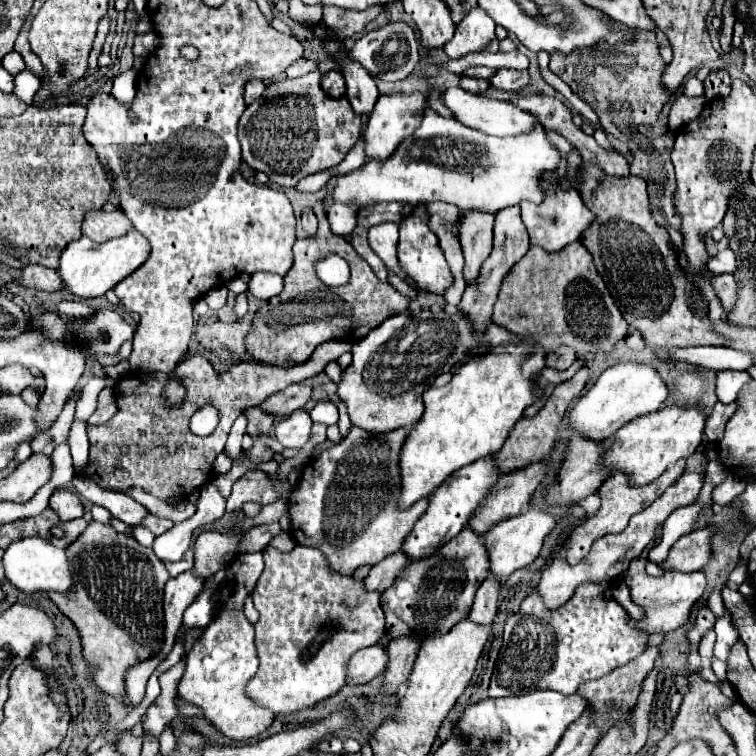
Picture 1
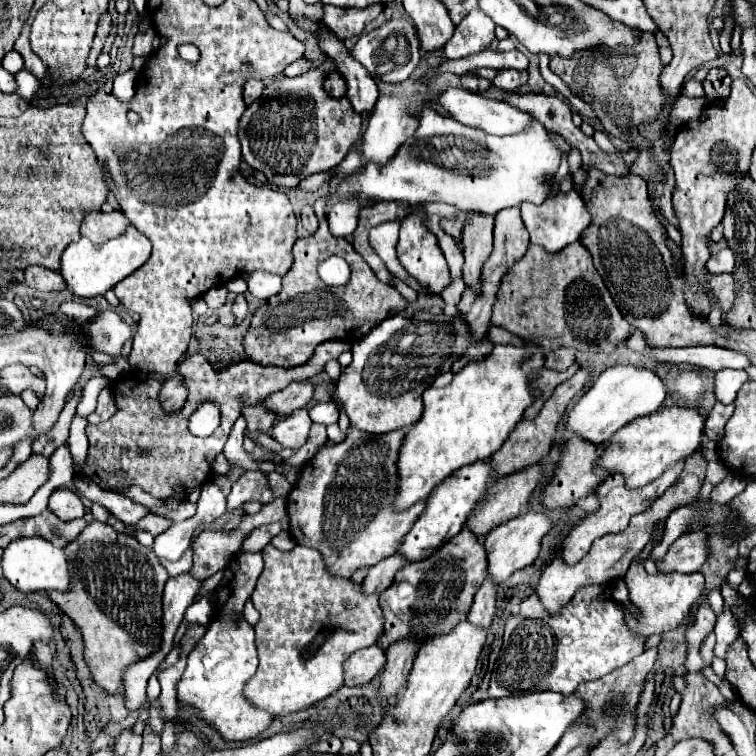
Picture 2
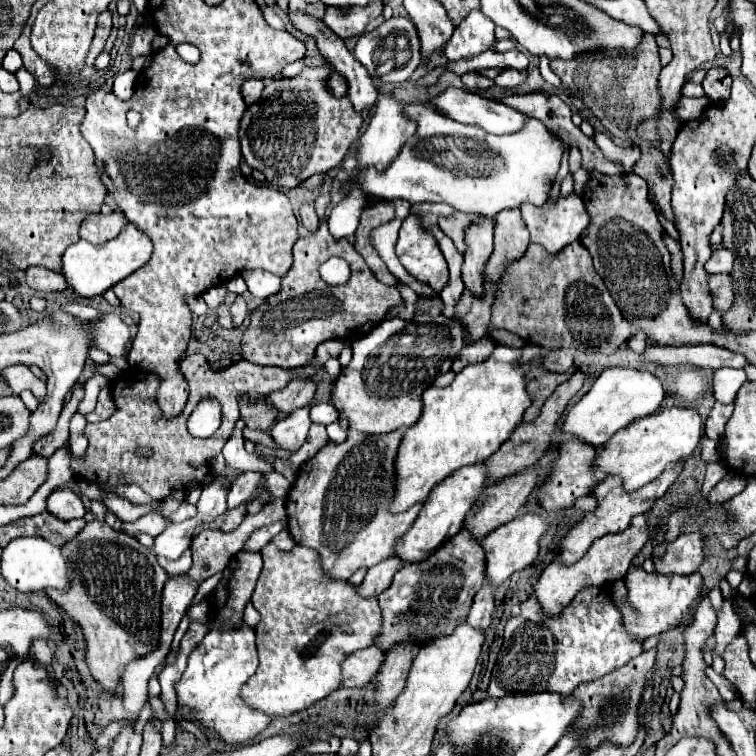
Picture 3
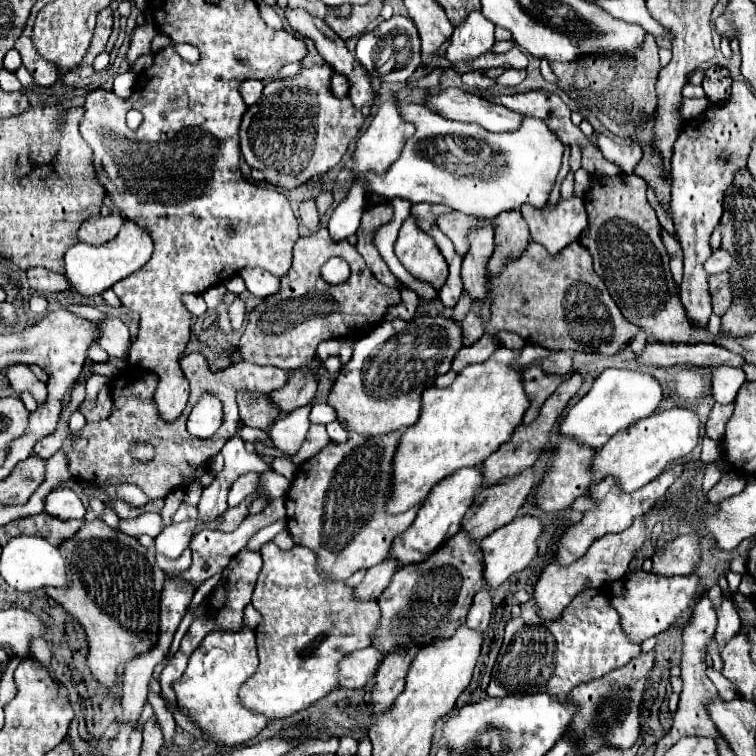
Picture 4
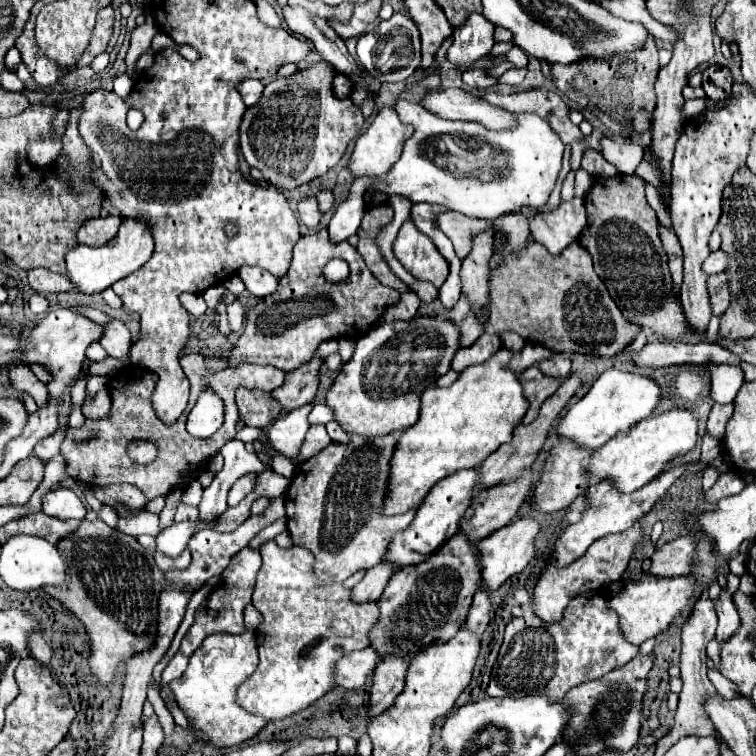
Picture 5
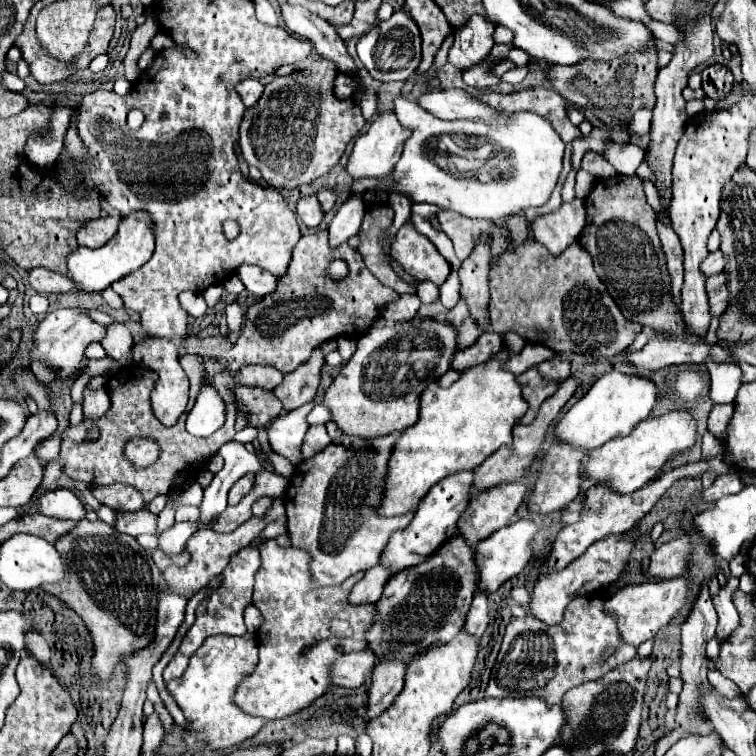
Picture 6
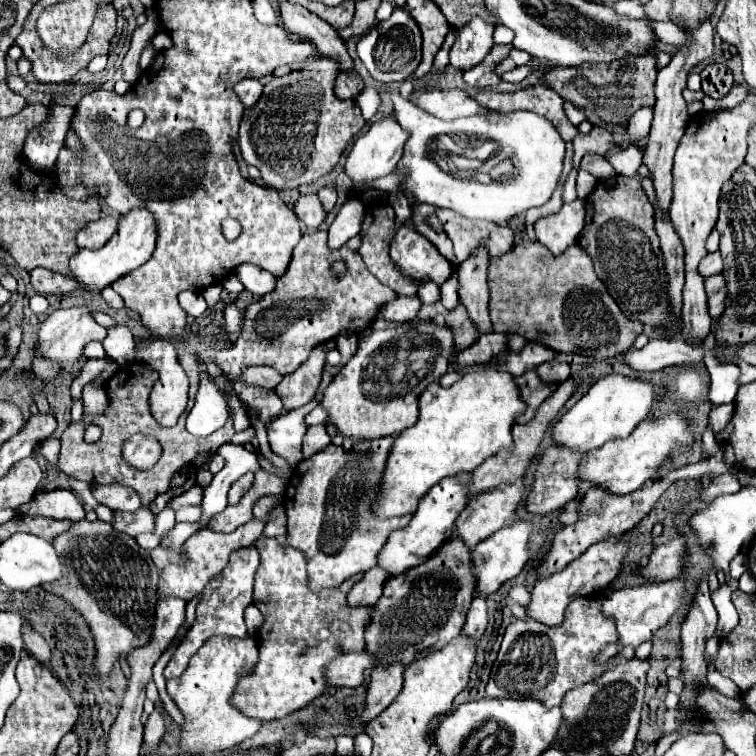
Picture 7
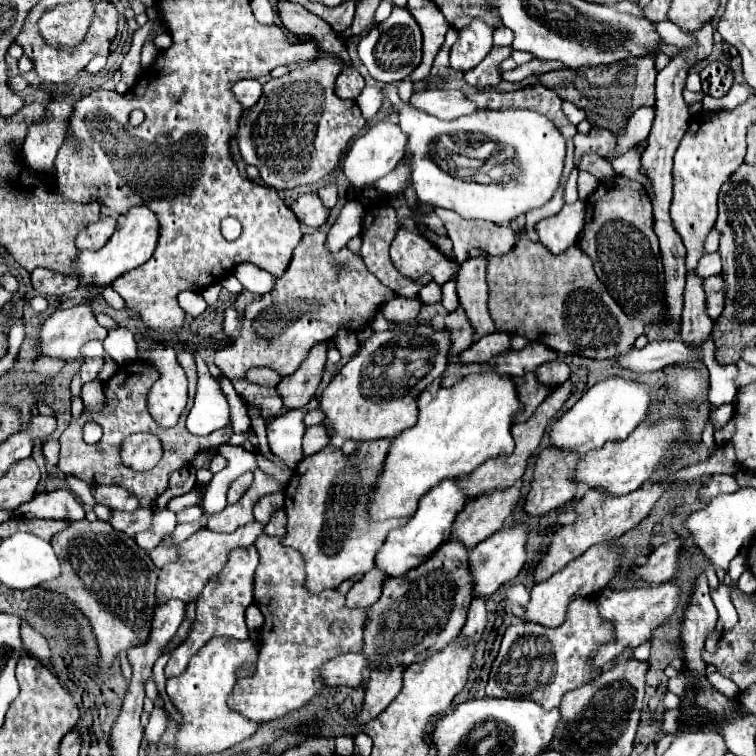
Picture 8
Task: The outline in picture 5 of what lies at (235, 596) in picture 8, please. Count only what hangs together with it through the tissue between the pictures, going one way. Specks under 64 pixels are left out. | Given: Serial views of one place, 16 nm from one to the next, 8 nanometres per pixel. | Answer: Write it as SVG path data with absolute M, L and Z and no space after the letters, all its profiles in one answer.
M242 548L238 554L232 556L232 562L228 564L228 568L220 574L220 580L216 584L216 588L212 588L212 592L208 594L208 598L204 600L202 604L202 614L196 616L194 624L190 626L190 630L186 632L186 636L182 638L182 644L180 644L180 650L176 652L176 656L168 662L168 666L164 668L162 672L162 688L168 696L168 686L172 680L178 680L184 670L186 670L186 664L188 664L188 658L192 656L192 652L202 644L202 640L208 636L208 634L214 634L214 632L232 632L232 634L240 634L244 632L244 622L242 622L242 612L246 608L246 604L250 604L250 598L252 598L252 590L254 590L254 584L256 584L256 574L262 566L262 558L260 558L260 552L256 550L250 550L250 548Z

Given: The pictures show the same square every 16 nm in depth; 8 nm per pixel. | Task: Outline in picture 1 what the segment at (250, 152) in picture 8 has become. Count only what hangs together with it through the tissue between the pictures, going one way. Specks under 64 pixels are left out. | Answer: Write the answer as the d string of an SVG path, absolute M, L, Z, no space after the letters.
M320 72L300 78L284 78L266 86L264 94L252 102L238 124L242 160L270 176L280 186L294 186L308 174L328 170L344 160L348 150L360 140L362 122L348 104L348 98L332 98L320 88Z

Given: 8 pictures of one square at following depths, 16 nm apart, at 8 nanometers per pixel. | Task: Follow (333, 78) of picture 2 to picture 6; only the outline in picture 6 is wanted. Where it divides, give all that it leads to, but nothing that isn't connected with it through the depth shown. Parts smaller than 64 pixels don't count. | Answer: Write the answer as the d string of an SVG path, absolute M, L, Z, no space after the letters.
M336 76L334 78L334 94L338 98L350 98L352 96L352 80L348 80L348 76Z

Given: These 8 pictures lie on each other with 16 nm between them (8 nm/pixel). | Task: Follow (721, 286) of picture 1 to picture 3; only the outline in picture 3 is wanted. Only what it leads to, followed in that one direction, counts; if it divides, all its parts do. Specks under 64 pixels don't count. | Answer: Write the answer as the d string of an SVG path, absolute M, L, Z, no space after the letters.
M714 274L708 278L708 286L710 292L714 296L714 304L716 308L724 314L728 312L728 308L732 306L734 300L734 284L732 284L732 276L730 274Z

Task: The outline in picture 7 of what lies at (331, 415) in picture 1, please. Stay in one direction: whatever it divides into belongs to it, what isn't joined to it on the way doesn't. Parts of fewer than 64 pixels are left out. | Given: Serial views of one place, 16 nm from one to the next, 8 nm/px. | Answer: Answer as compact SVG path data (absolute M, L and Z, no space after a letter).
M318 404L308 416L306 416L306 424L308 426L312 426L312 424L326 424L330 420L330 414L328 414L328 410L322 406L322 404Z

